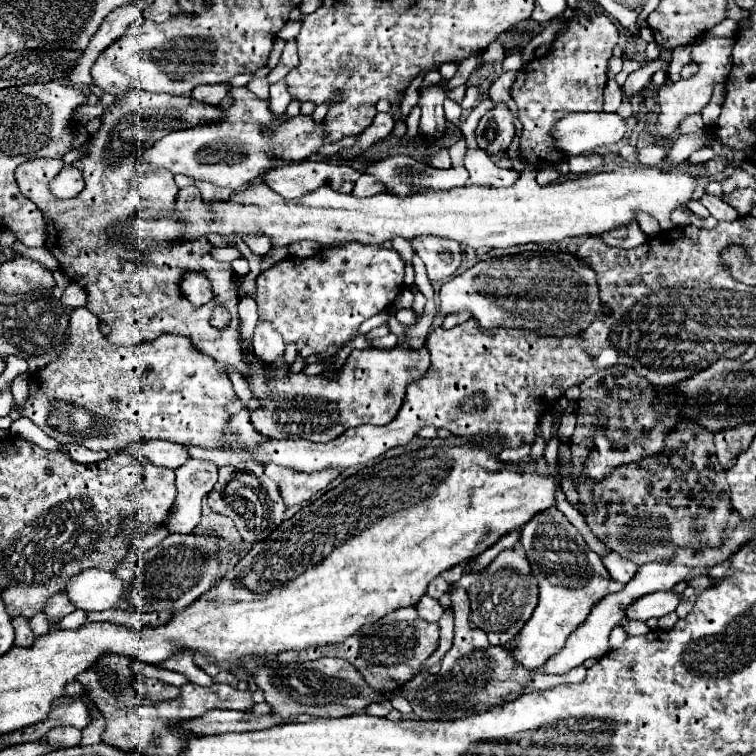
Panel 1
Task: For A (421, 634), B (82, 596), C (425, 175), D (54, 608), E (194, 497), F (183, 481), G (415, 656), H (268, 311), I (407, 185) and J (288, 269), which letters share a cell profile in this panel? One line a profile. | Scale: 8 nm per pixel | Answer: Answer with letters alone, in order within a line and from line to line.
A G
B
C I
D
E F
H J

